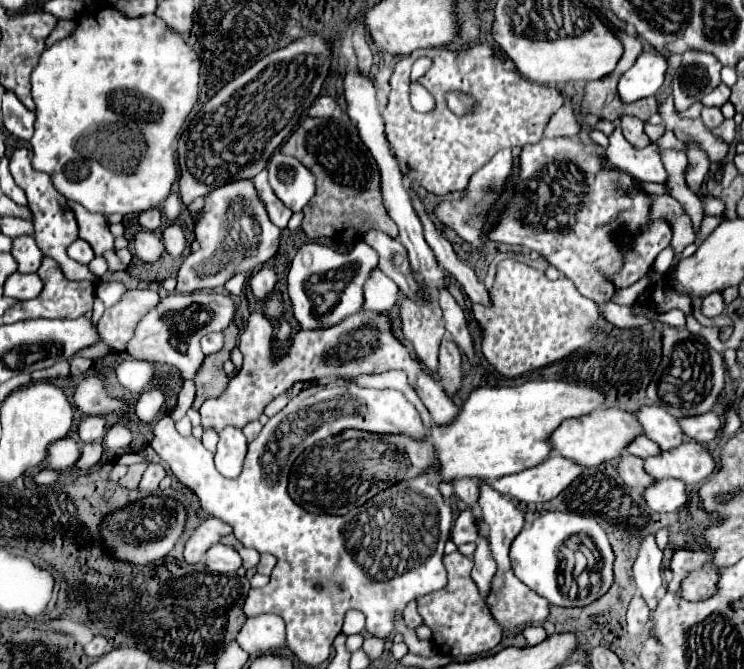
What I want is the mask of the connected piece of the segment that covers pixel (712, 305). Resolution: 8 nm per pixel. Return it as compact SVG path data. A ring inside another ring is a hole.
M715 291L703 299L701 311L705 317L717 317L723 313L723 309L725 309L725 303L723 303L723 295L719 291Z

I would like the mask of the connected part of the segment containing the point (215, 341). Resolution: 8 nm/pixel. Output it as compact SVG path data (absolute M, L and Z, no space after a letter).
M209 333L201 339L201 349L205 355L211 355L211 353L217 353L221 351L221 345L225 345L225 337L223 333Z

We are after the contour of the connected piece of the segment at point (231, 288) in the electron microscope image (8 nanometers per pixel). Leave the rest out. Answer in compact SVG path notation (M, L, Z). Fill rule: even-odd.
M237 273L225 284L225 289L231 295L240 295L246 285L245 273Z

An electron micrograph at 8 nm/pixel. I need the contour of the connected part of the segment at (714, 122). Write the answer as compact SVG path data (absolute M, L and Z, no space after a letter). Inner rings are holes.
M703 107L701 119L703 119L703 123L711 129L711 127L717 127L717 125L723 121L723 113L721 113L719 107Z

